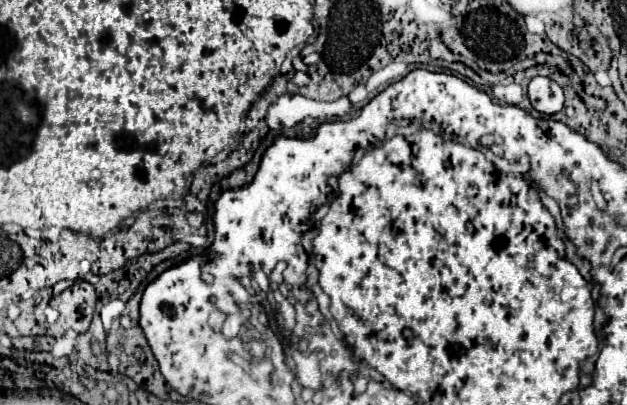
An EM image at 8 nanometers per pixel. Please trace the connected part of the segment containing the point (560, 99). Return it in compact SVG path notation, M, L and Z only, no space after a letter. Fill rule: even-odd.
M534 78L530 84L528 84L528 98L530 98L530 104L542 112L542 114L556 114L562 110L564 106L564 92L562 88L552 82L550 78Z

